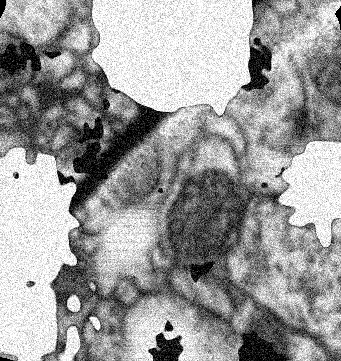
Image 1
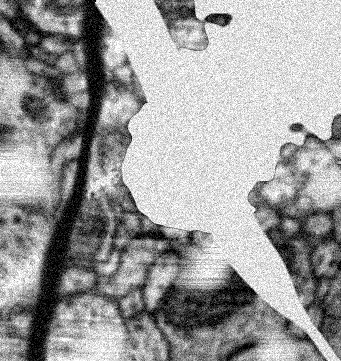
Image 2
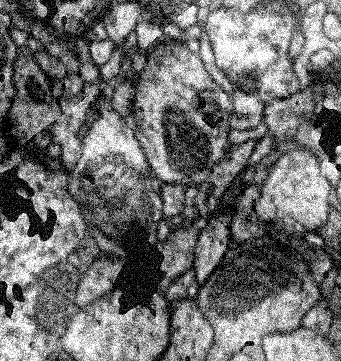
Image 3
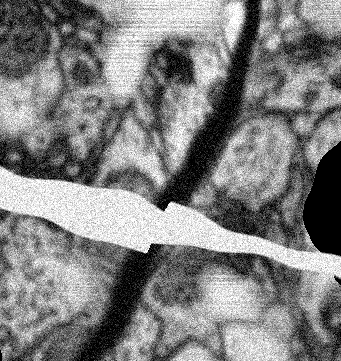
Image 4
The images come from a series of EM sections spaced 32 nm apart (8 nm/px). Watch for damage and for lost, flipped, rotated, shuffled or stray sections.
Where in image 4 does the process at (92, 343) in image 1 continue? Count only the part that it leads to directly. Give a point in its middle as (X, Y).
(135, 334)

